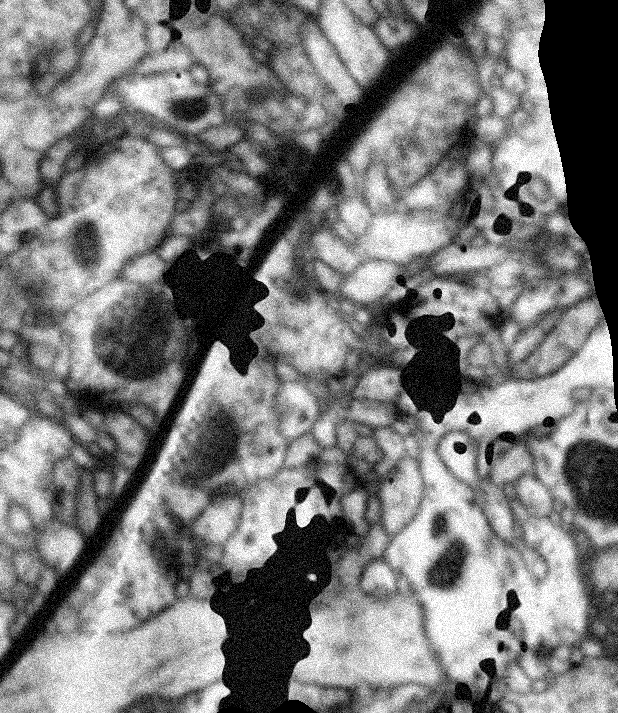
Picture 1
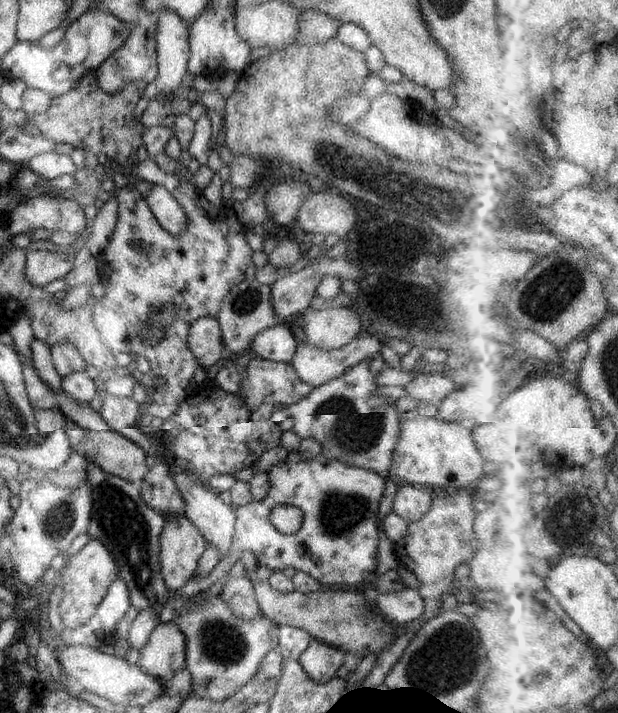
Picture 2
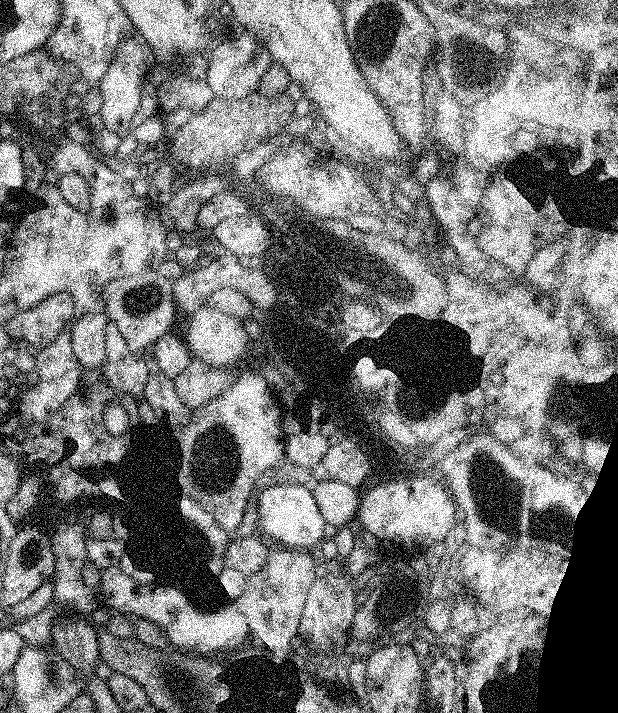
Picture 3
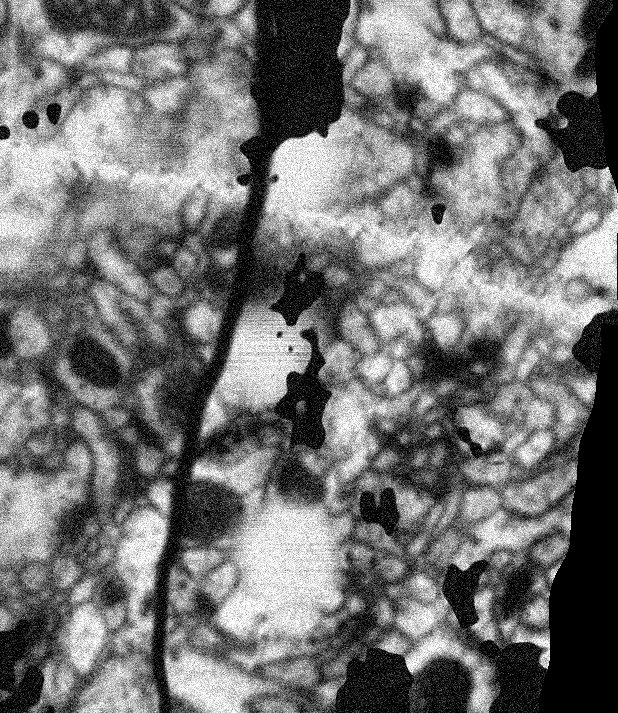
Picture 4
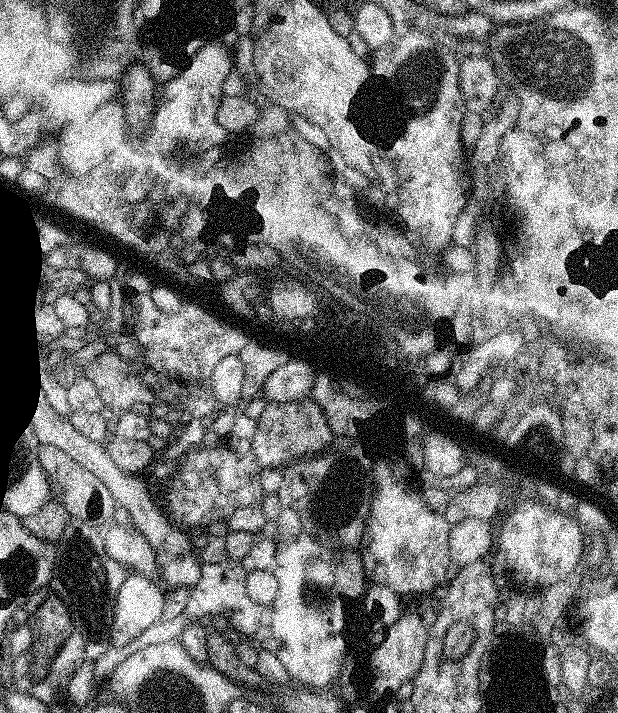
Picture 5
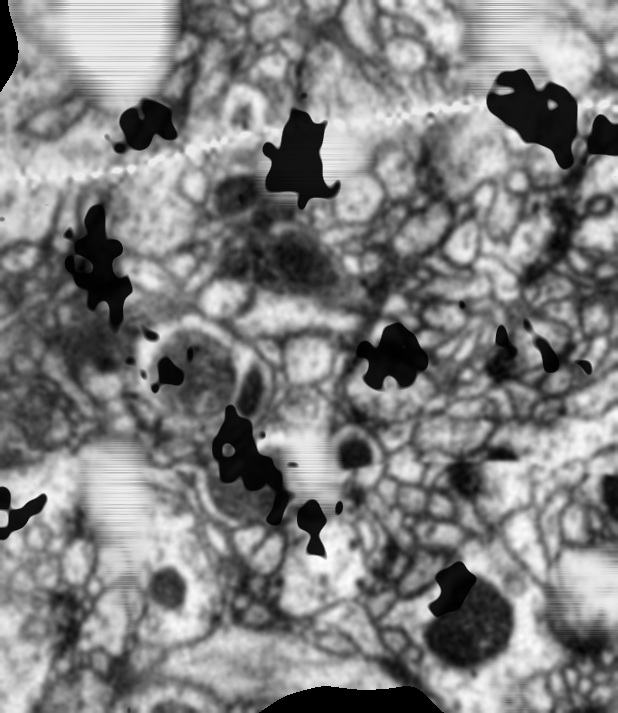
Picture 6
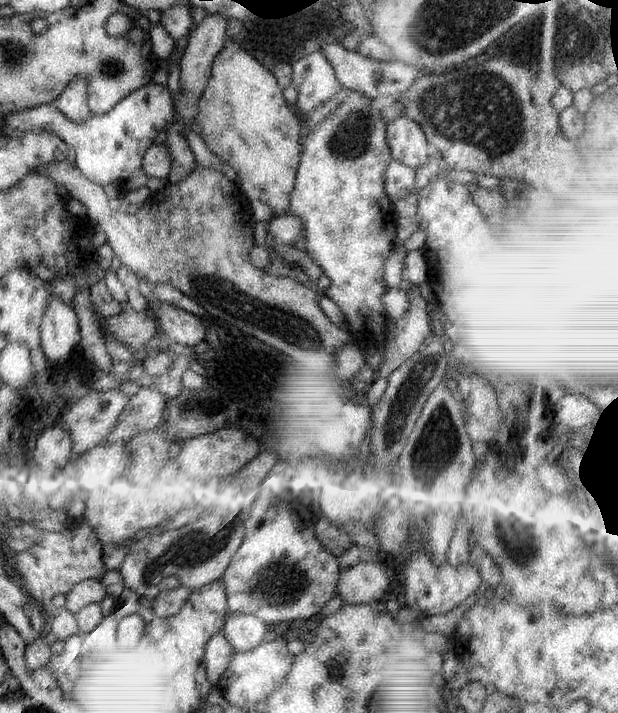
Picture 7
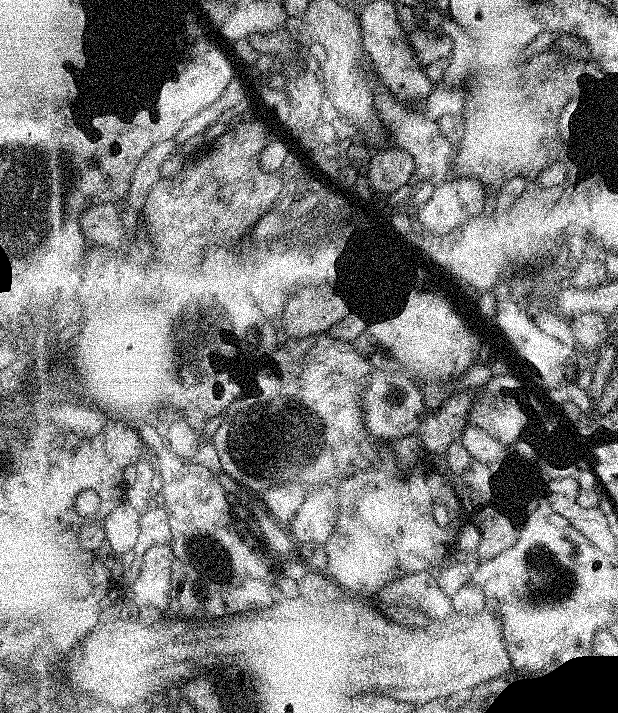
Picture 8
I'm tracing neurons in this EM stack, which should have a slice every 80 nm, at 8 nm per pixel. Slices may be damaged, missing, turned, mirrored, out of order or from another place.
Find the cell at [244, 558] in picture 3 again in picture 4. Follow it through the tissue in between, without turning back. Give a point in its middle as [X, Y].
[198, 560]

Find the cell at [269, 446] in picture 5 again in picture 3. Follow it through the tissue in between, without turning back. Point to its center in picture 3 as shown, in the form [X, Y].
[158, 394]

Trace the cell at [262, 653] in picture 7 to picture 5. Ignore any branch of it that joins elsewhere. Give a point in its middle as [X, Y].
[393, 657]

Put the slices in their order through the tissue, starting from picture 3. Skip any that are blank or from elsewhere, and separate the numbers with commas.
3, 2, 5, 7, 4, 6, 8, 1

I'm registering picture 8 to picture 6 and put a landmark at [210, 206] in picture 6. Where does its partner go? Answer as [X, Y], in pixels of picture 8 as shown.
[280, 179]

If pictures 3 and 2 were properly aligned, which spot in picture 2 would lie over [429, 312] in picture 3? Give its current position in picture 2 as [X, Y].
[531, 221]

